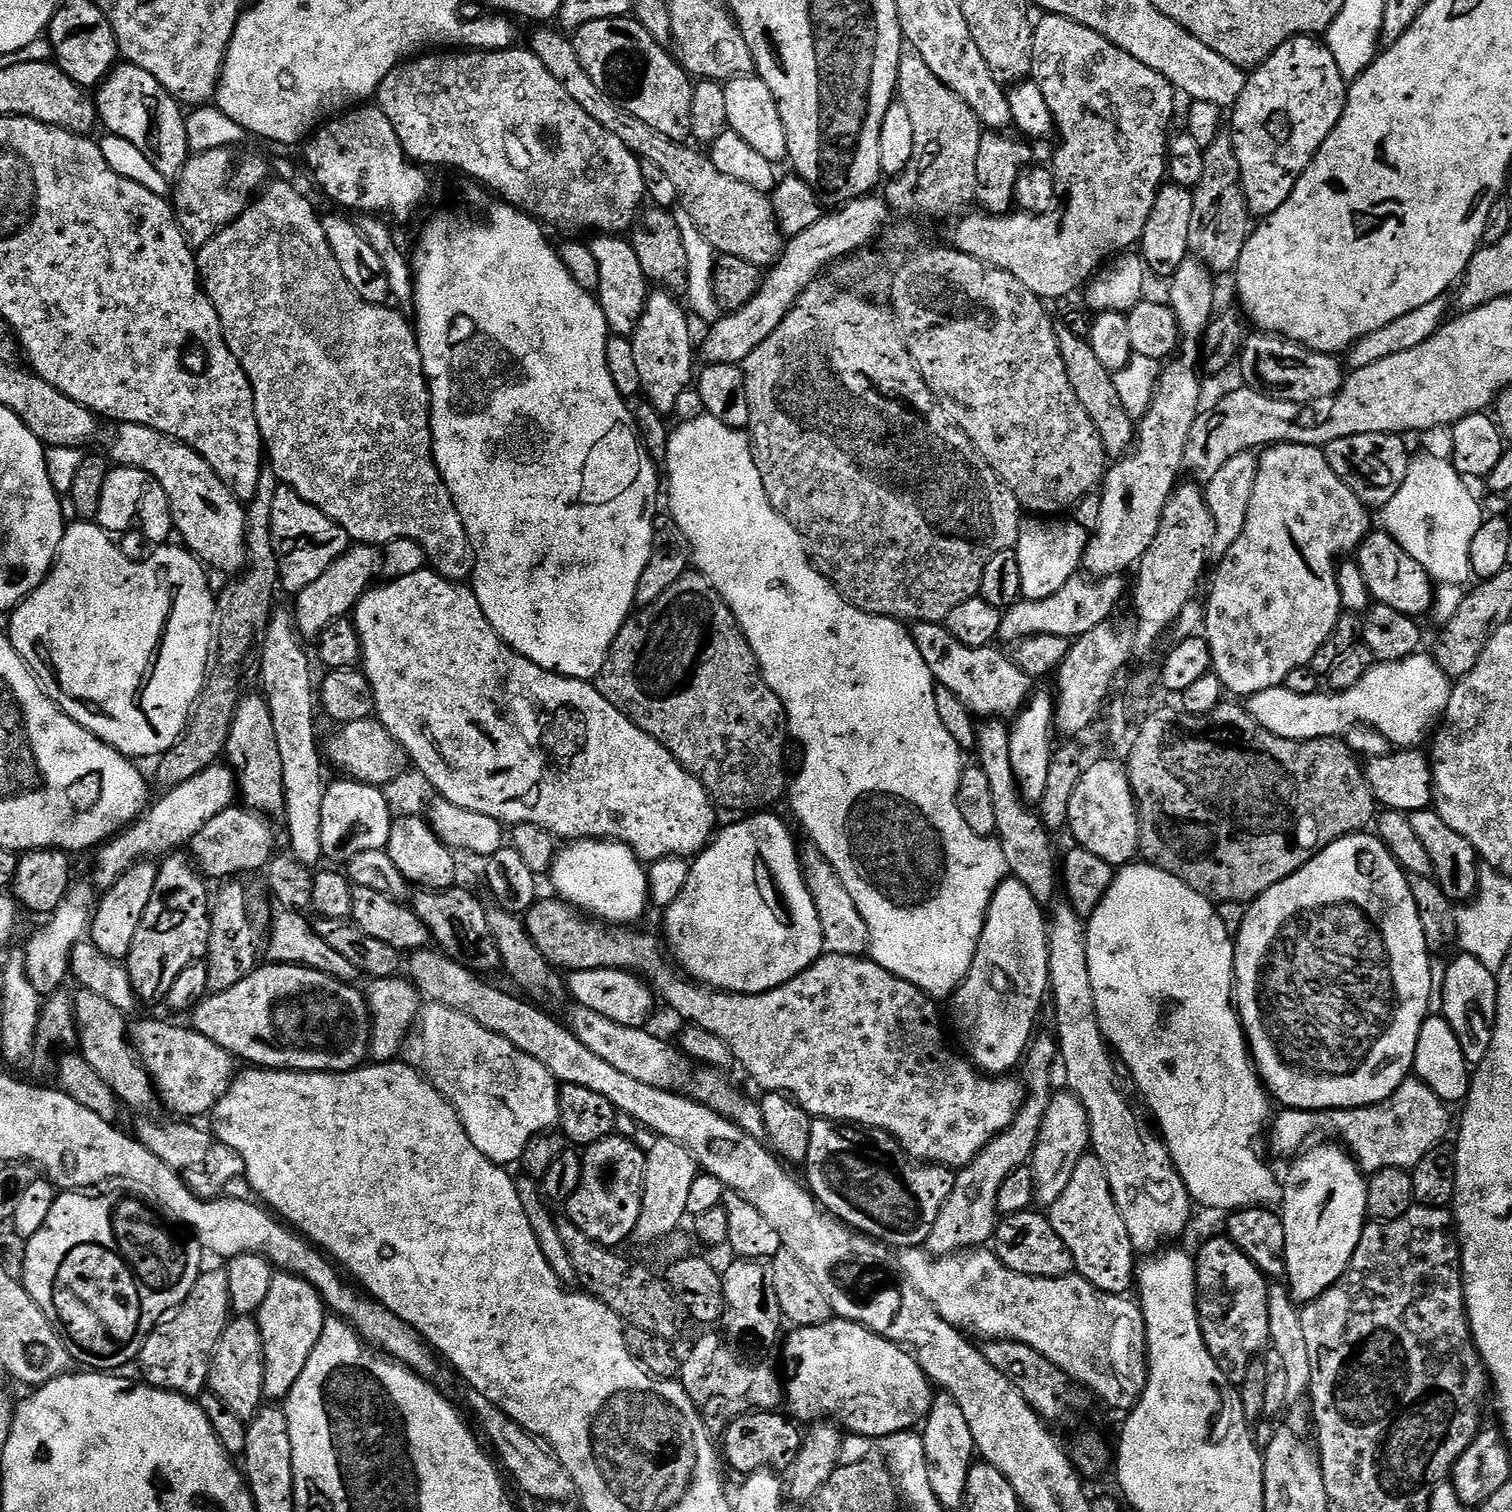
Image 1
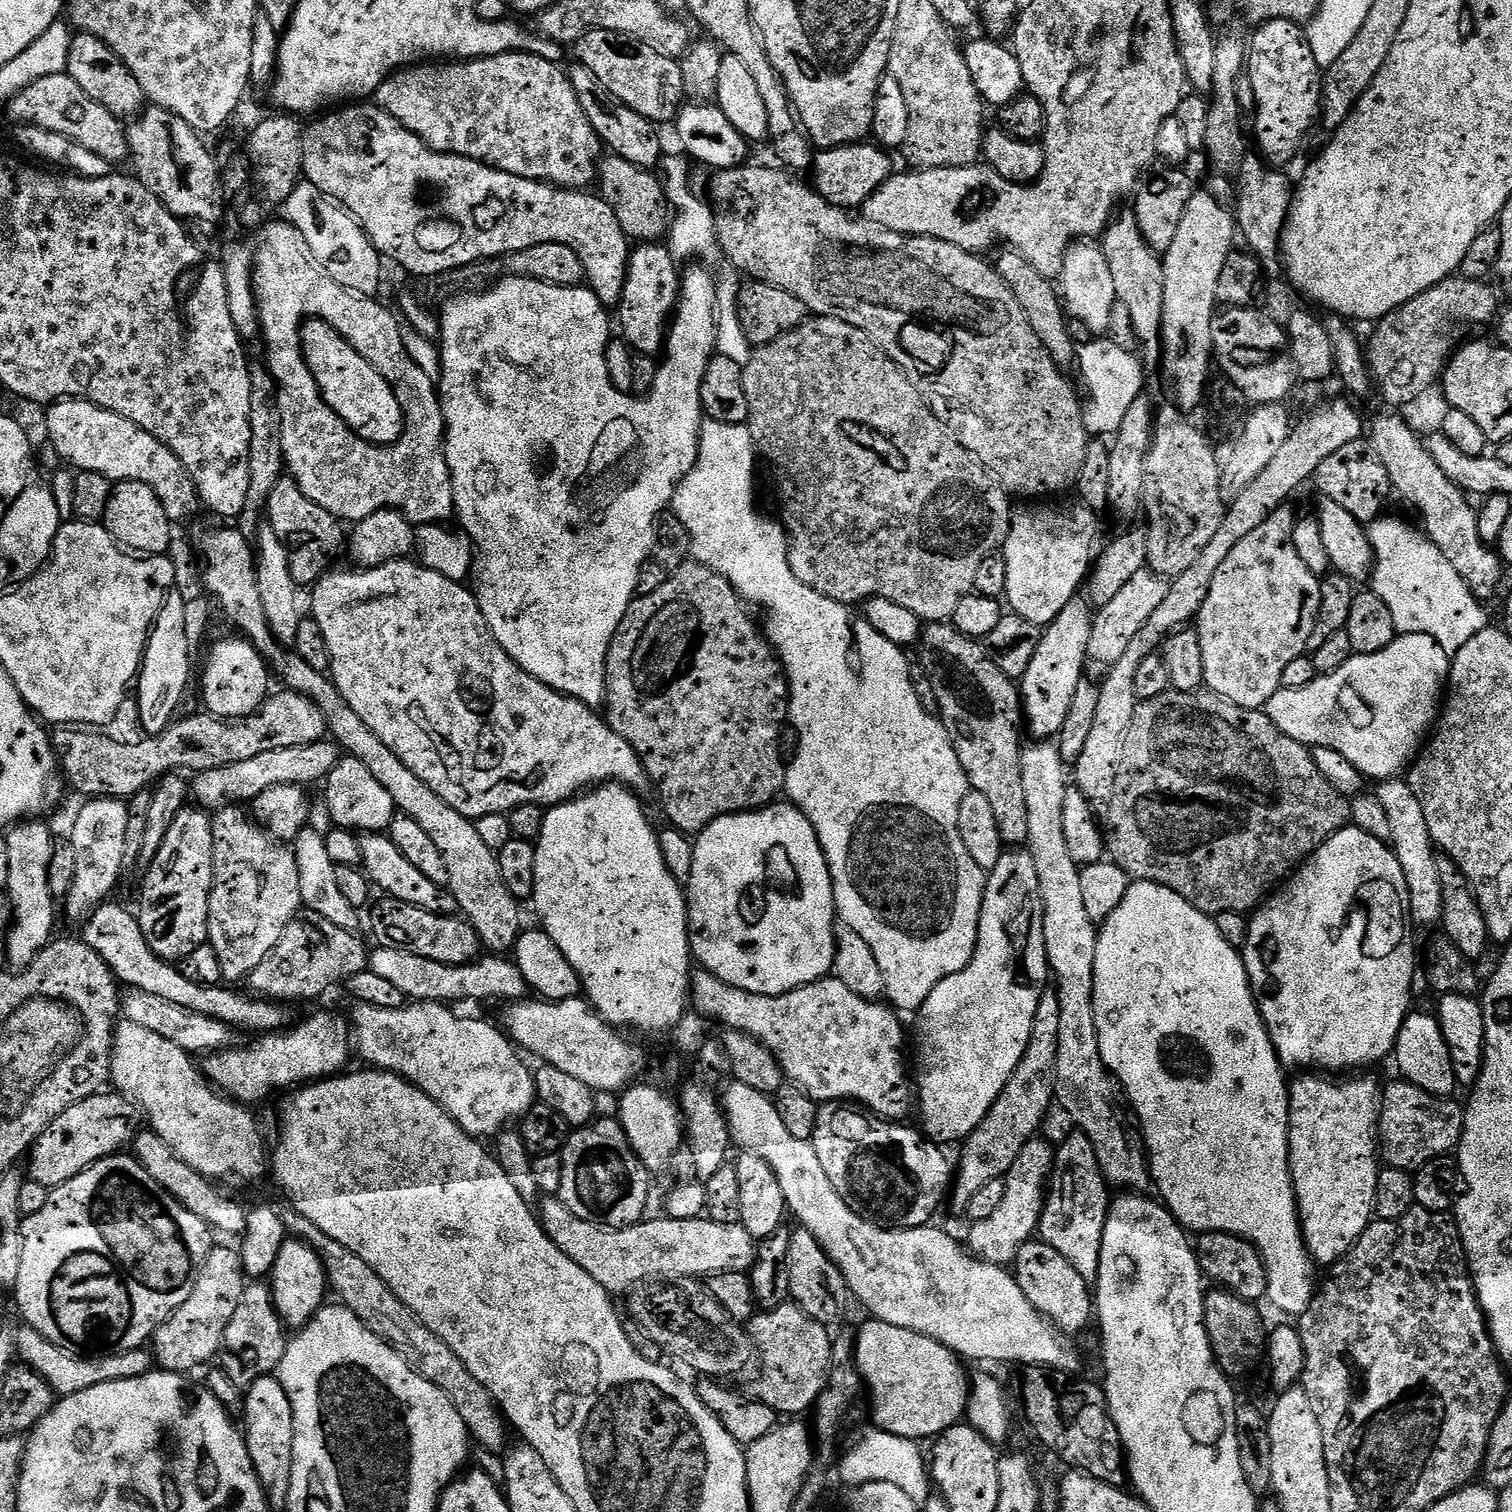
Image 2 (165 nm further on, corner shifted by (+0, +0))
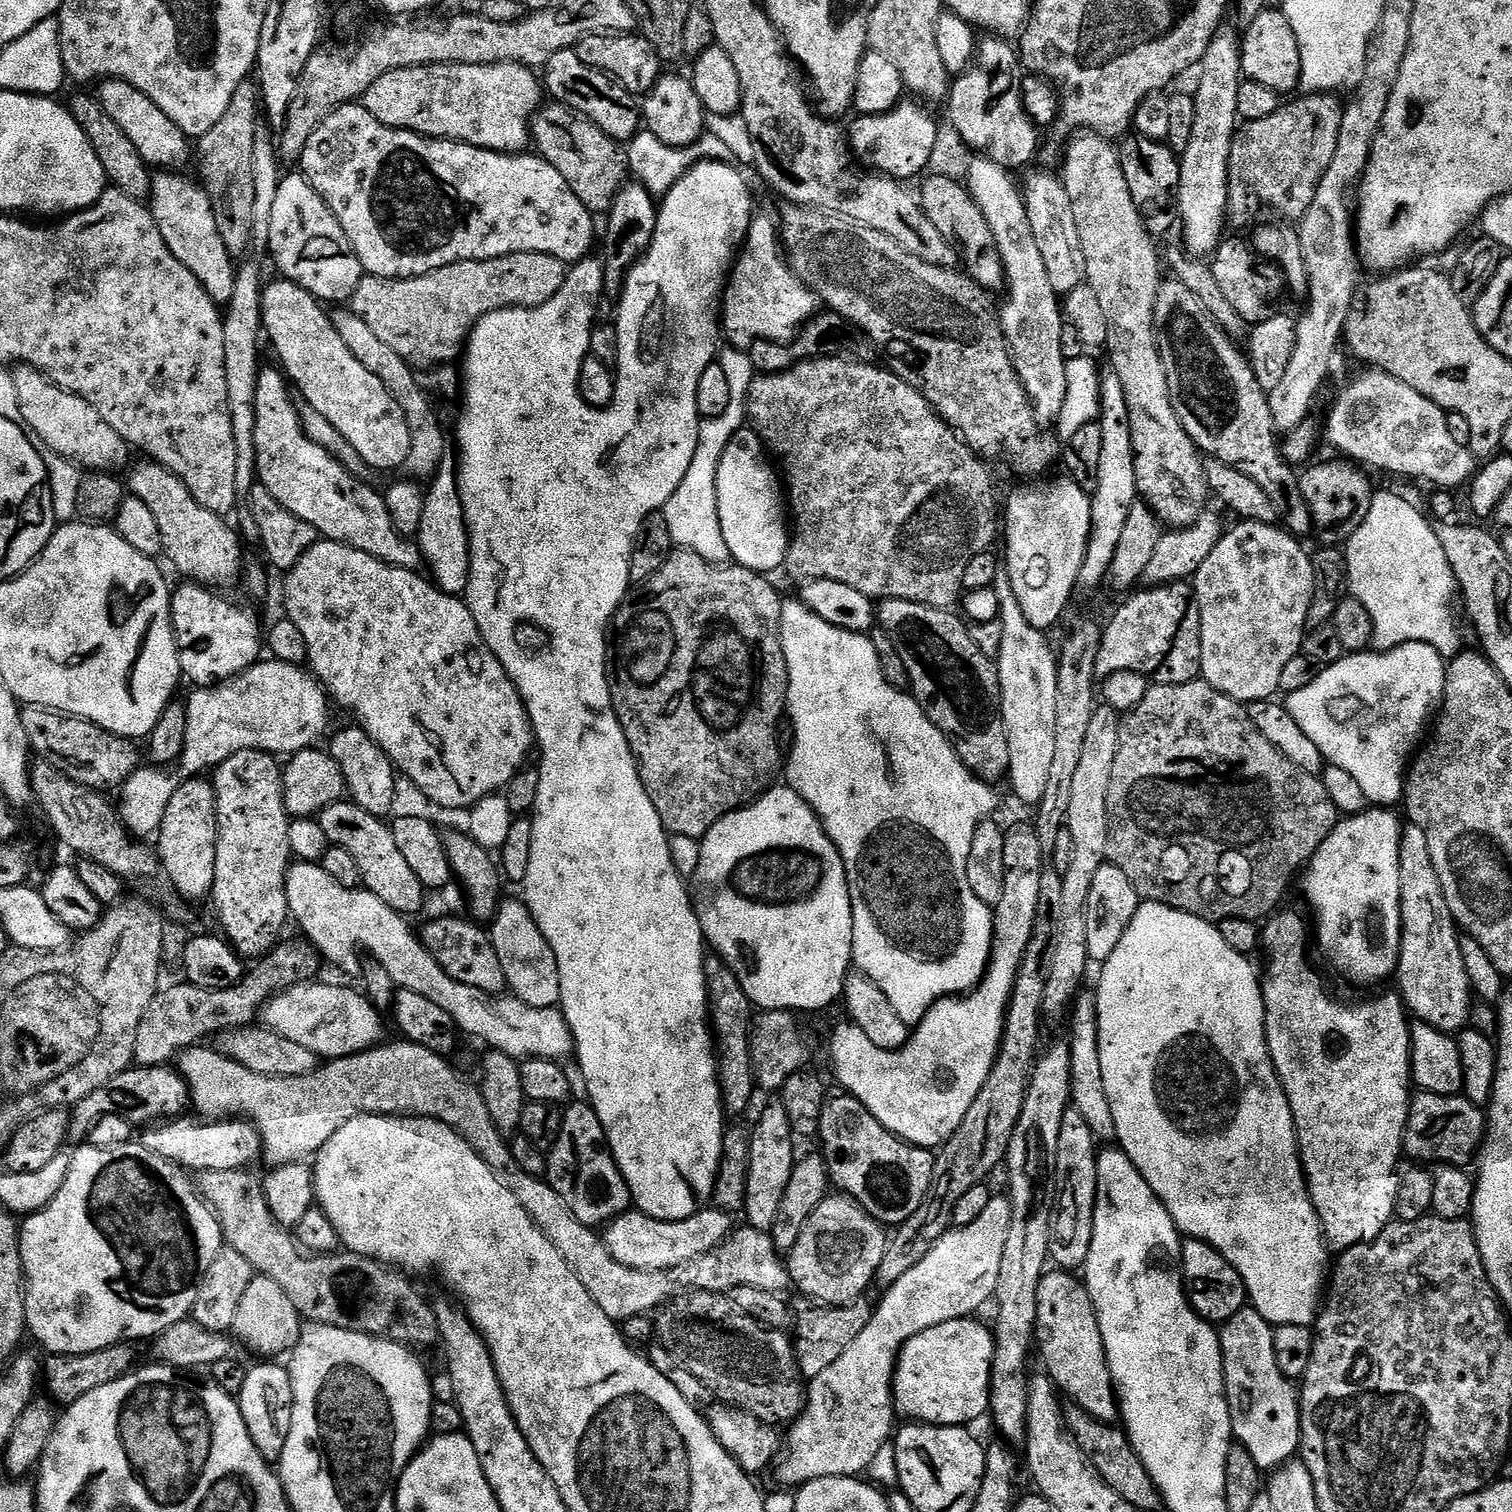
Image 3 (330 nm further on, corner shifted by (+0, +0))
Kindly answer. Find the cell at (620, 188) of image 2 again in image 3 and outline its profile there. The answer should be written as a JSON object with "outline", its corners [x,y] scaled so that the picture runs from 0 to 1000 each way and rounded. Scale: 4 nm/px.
{"outline":[[[362,67],[354,72],[351,83],[351,93],[353,98],[354,95],[354,100],[374,118],[374,123],[382,128],[382,134],[385,134],[389,140],[401,142],[408,127],[416,121],[415,100],[405,93],[401,86],[396,86],[393,81],[373,69]]]}

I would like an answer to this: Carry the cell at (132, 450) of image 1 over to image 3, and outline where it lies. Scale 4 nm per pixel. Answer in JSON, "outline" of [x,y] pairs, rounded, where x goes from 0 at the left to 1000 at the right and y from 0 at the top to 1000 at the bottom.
{"outline":[[[19,241],[10,241],[7,247],[15,282],[19,286],[25,287],[25,290],[28,290],[28,292],[30,292],[36,300],[42,302],[54,310],[62,312],[76,313],[77,310],[81,310],[85,306],[85,294],[83,294],[75,282],[70,282],[60,266],[35,254],[24,243],[21,243]]]}

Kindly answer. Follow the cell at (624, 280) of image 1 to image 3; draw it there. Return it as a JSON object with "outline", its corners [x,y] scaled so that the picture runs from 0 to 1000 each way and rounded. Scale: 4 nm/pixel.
{"outline":[[[233,67],[228,69],[208,89],[205,89],[205,94],[202,94],[202,99],[200,99],[197,106],[198,113],[208,123],[212,131],[216,134],[216,136],[224,144],[234,168],[239,173],[241,181],[245,183],[252,183],[256,185],[268,185],[272,183],[278,183],[284,181],[288,177],[292,177],[300,173],[306,172],[323,172],[334,169],[338,167],[355,167],[356,168],[364,168],[369,171],[374,175],[378,176],[387,171],[392,164],[392,161],[395,161],[394,148],[392,141],[382,134],[382,128],[374,123],[374,118],[364,110],[359,103],[356,102],[337,102],[335,101],[325,101],[321,98],[314,98],[310,95],[304,95],[302,93],[287,93],[285,90],[278,90],[276,87],[268,87],[267,85],[257,85],[247,75],[241,73],[240,68]]]}

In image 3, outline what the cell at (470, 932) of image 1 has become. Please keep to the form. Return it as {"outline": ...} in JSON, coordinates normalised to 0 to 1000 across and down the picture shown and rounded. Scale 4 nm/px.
{"outline":[[[229,528],[224,530],[221,533],[216,533],[210,542],[218,559],[229,562],[234,567],[239,585],[242,589],[247,591],[247,594],[253,594],[253,597],[255,597],[258,602],[268,607],[272,607],[280,598],[282,588],[279,583],[276,583],[276,578],[271,575],[269,567],[263,562],[259,547],[252,540],[245,540],[242,536],[239,536],[239,533]]]}

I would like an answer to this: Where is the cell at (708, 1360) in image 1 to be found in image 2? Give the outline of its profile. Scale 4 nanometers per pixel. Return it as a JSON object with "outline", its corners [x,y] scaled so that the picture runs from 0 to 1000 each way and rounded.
{"outline":[[[520,861],[514,865],[501,867],[494,874],[493,880],[495,884],[505,888],[505,903],[503,905],[503,913],[500,915],[499,925],[510,929],[511,932],[519,938],[529,938],[532,933],[539,932],[540,926],[548,915],[548,908],[552,901],[552,884],[547,878],[534,871],[528,863]]]}

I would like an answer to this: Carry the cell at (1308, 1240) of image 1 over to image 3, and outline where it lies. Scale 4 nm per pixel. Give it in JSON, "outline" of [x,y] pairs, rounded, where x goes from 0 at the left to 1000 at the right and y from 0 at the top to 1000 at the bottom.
{"outline":[[[845,603],[835,614],[835,627],[839,629],[839,643],[835,648],[837,687],[841,704],[853,729],[865,788],[876,813],[878,825],[886,829],[911,819],[923,800],[923,778],[935,724],[934,677],[923,655],[897,664],[883,661],[865,636],[866,609],[864,611],[858,604],[849,603]]]}

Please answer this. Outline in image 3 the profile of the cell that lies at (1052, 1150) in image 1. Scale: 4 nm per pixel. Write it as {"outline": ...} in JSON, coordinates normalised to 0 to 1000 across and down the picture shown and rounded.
{"outline":[[[657,790],[652,801],[642,808],[642,811],[630,812],[604,837],[604,840],[599,840],[590,852],[584,855],[582,863],[579,863],[575,874],[573,874],[573,880],[562,888],[562,891],[554,898],[544,909],[536,911],[533,918],[533,928],[529,937],[524,940],[520,947],[520,954],[517,962],[513,969],[512,974],[519,983],[531,983],[536,979],[547,976],[568,977],[573,974],[575,967],[578,967],[578,962],[588,954],[591,949],[590,937],[591,937],[591,927],[590,925],[590,912],[593,908],[593,899],[595,897],[595,892],[604,882],[610,882],[610,880],[615,880],[615,877],[620,877],[623,874],[637,873],[646,869],[651,862],[655,860],[659,856],[660,851],[660,839],[663,837],[663,827],[665,825],[665,816],[668,816],[668,806],[669,805],[669,794],[666,790]]]}

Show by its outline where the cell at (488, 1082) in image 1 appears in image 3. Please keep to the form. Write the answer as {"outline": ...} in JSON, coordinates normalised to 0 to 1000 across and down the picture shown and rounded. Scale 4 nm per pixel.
{"outline":[[[202,649],[188,653],[178,661],[173,667],[173,675],[181,683],[187,684],[187,687],[192,687],[192,689],[197,689],[197,692],[202,692],[210,700],[215,702],[223,701],[227,698],[234,698],[243,693],[249,692],[252,690],[251,685],[254,683],[254,677],[251,675],[252,670],[247,665],[240,655],[235,656],[233,653],[227,653],[225,651],[209,651]]]}

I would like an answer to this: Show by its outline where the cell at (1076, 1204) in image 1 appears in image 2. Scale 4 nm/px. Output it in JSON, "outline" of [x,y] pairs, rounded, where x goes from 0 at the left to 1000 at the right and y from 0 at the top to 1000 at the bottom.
{"outline":[[[714,747],[710,749],[710,751],[705,752],[700,757],[700,767],[702,771],[704,769],[704,776],[701,778],[701,786],[697,794],[694,793],[691,796],[687,816],[708,834],[717,847],[724,849],[728,837],[728,821],[733,808],[733,799],[735,794],[733,791],[733,782],[726,771],[721,753],[718,753]]]}

